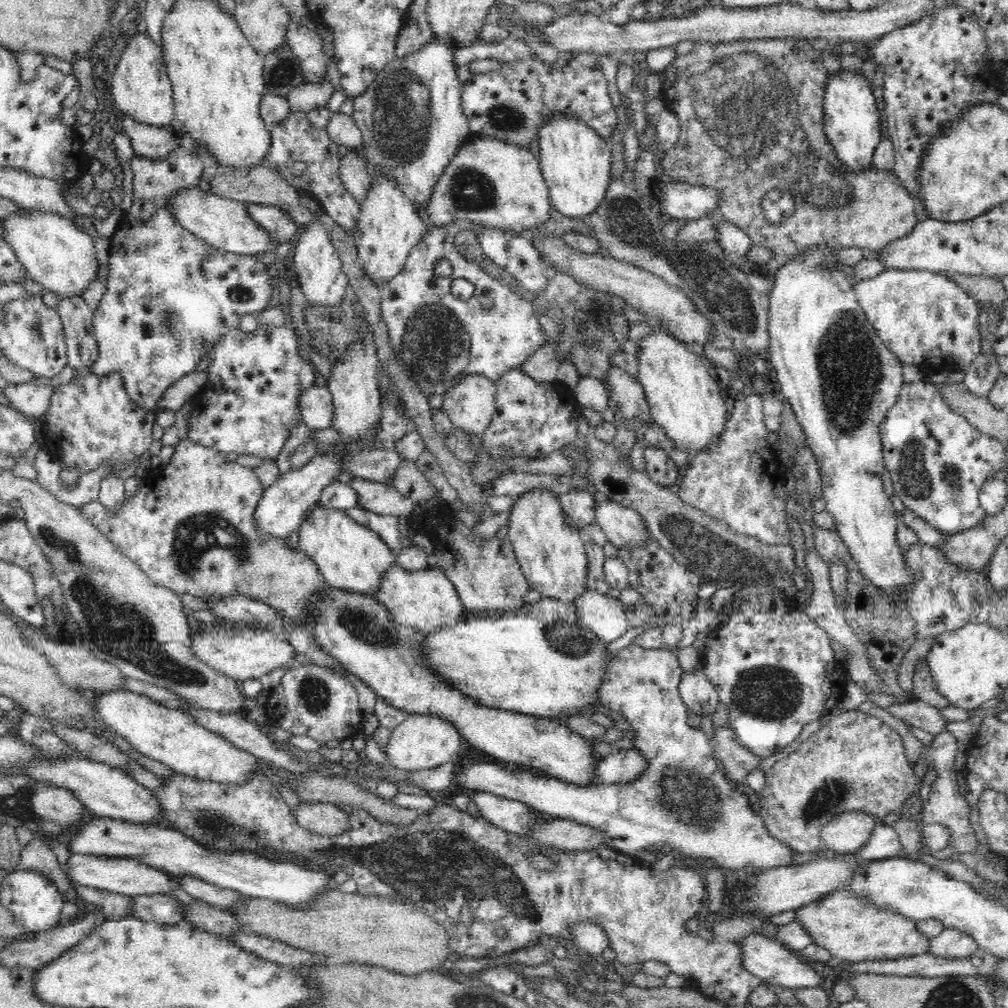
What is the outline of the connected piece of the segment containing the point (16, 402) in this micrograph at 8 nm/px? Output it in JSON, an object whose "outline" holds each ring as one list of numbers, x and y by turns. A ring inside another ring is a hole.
{"outline":[[36,378,24,384,9,384,4,386,4,395,12,406,25,414,27,418,42,419,50,406,50,398,54,389,44,383,43,378]]}

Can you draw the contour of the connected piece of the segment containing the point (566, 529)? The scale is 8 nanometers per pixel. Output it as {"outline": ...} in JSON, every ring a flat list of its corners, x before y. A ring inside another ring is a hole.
{"outline":[[548,486,524,490,513,501,507,526,508,541,512,543,516,561,518,561,521,571,526,575,530,588,536,589,544,597,552,597,570,603,586,590,588,555,584,549,585,543,579,534,579,528,567,522,560,495,555,494]]}

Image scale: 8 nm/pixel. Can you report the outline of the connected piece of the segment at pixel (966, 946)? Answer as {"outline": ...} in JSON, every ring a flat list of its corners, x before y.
{"outline":[[945,928,938,936,930,938,928,953,944,958,969,957,978,949,972,937,956,928]]}

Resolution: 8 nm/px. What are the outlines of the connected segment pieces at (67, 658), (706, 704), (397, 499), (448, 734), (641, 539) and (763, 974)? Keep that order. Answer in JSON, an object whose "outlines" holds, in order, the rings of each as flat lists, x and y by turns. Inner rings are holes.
{"outlines":[[[20,626,22,631,27,634,29,644,34,650,42,652,42,657,54,668,58,680,66,688,88,688,91,690,99,690,102,692,115,691,120,689,120,685,124,682,125,676,119,669,112,664,95,658,88,650,84,648,76,648,74,644,52,644,48,640,46,632,39,626]],[[702,669,684,671,678,692,687,709,703,716,705,723,709,723,709,717,721,703,719,694]],[[350,476,346,482,358,493,357,506,381,515,410,516,415,502,396,487]],[[410,715,403,724,391,729,390,738,384,746,384,754,395,770,414,774,418,770,436,768,448,762,458,761,460,744,462,744,460,732,448,721,437,716]],[[617,502,598,503,595,509,594,522,618,550,622,547,642,548,652,540,646,521,637,510]],[[748,932,742,940,738,940,740,947,740,963,746,971,752,972,758,979,763,980,763,984,780,986,787,989,794,988,814,988,822,984,822,978,806,964,800,960,800,956,794,956,792,950,788,950,778,940,774,941,768,936,756,932]]]}

